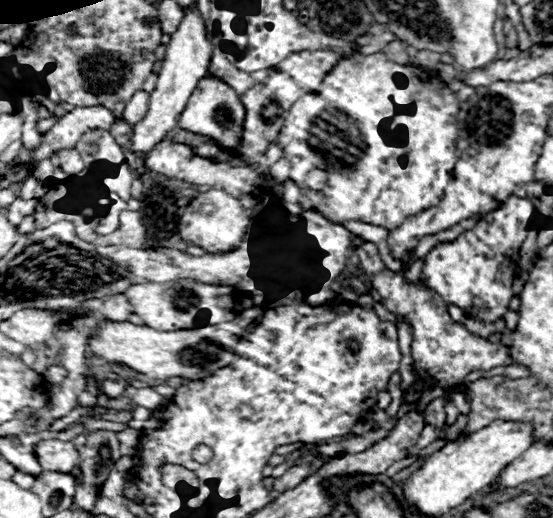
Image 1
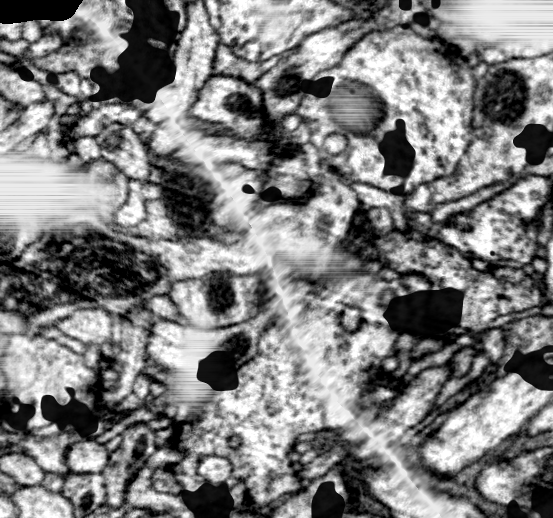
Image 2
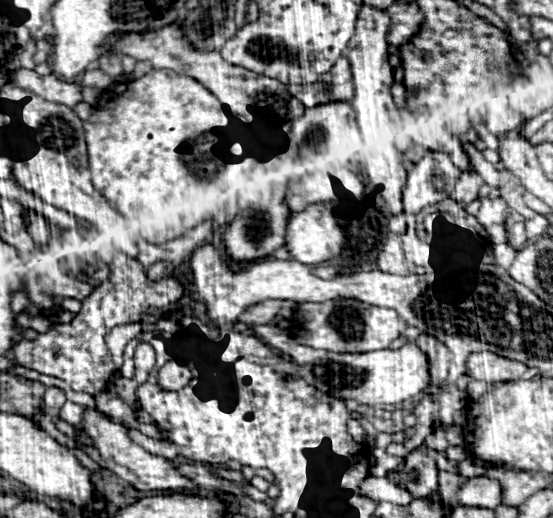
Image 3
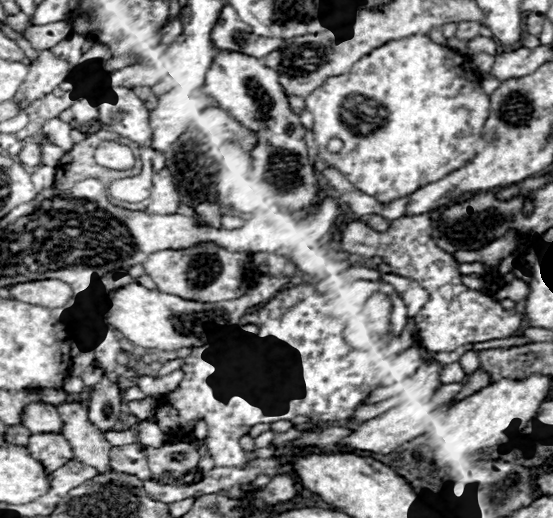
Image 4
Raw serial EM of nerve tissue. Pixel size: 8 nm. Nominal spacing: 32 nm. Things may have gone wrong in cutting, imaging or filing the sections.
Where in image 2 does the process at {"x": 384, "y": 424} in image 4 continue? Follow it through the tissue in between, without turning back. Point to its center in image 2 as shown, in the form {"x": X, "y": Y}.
{"x": 415, "y": 404}

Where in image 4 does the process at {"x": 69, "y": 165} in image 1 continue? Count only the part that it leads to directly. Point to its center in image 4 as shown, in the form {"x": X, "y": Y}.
{"x": 86, "y": 111}

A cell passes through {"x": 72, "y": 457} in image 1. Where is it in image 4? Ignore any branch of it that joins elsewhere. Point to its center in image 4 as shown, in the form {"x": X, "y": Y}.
{"x": 42, "y": 418}

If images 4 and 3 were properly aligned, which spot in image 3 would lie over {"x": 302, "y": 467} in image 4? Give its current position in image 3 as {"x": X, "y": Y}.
{"x": 224, "y": 509}

